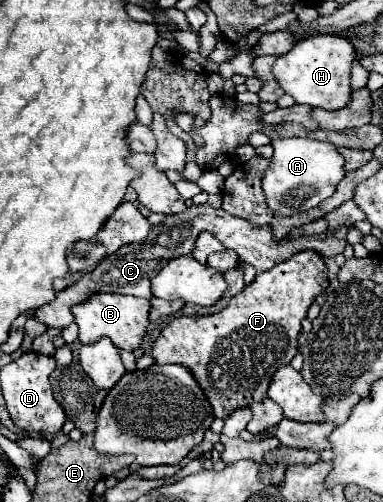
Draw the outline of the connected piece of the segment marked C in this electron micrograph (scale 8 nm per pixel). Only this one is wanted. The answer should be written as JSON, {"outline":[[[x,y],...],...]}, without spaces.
{"outline":[[[193,204],[189,208],[185,208],[181,214],[173,214],[167,216],[163,224],[157,224],[151,228],[149,236],[145,242],[139,244],[127,244],[123,248],[119,248],[119,252],[107,256],[93,272],[81,276],[75,284],[67,286],[65,290],[57,292],[57,298],[45,306],[41,306],[39,310],[35,310],[35,318],[45,324],[47,328],[67,328],[73,322],[71,316],[71,306],[77,304],[79,300],[85,300],[91,292],[123,292],[123,294],[131,294],[131,296],[139,296],[139,298],[147,298],[151,300],[151,278],[175,256],[183,256],[183,254],[191,254],[191,250],[195,248],[195,240],[199,232],[211,232],[225,248],[231,248],[239,254],[241,260],[249,262],[251,266],[255,266],[257,270],[269,270],[275,264],[291,258],[297,252],[303,250],[315,250],[321,256],[335,256],[339,252],[343,252],[345,248],[345,230],[347,226],[341,226],[337,230],[337,234],[323,234],[323,236],[301,236],[295,240],[281,240],[275,242],[271,236],[269,228],[255,228],[251,222],[231,216],[227,214],[223,208],[213,208],[211,204]]]}

